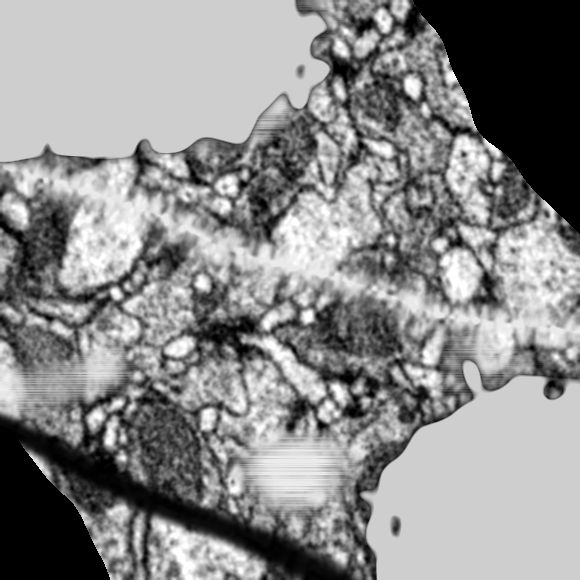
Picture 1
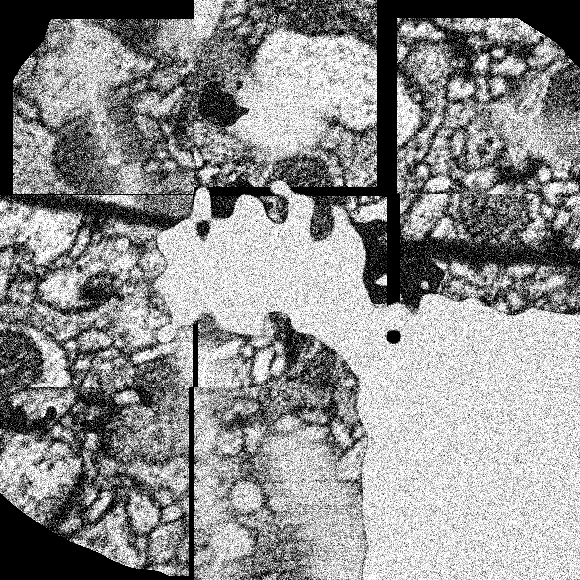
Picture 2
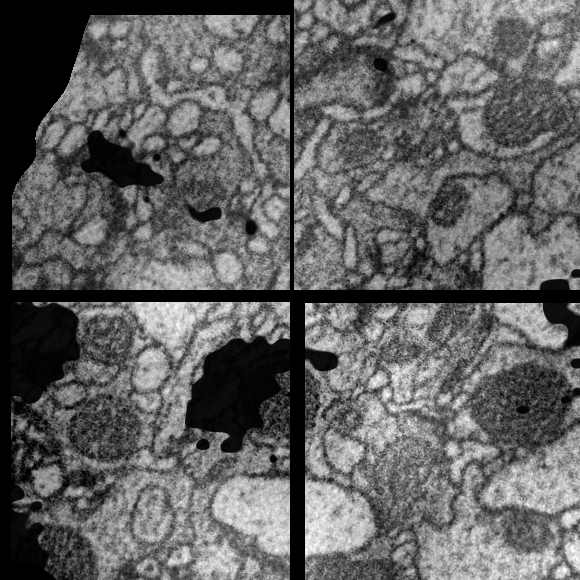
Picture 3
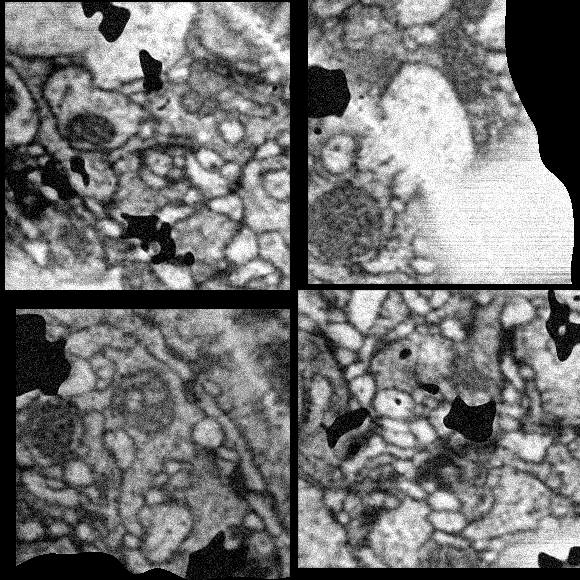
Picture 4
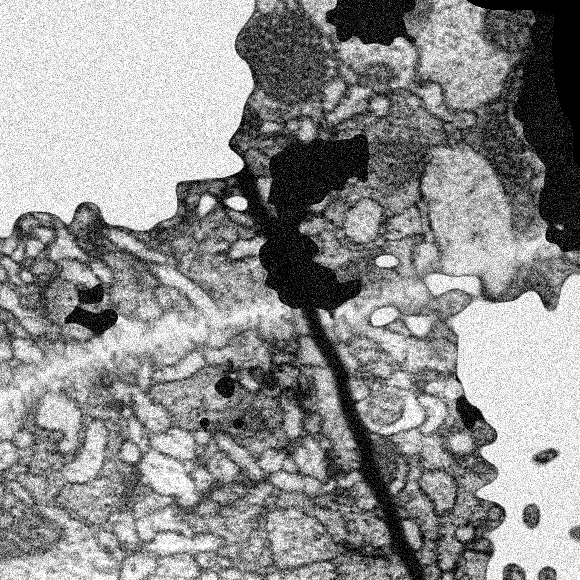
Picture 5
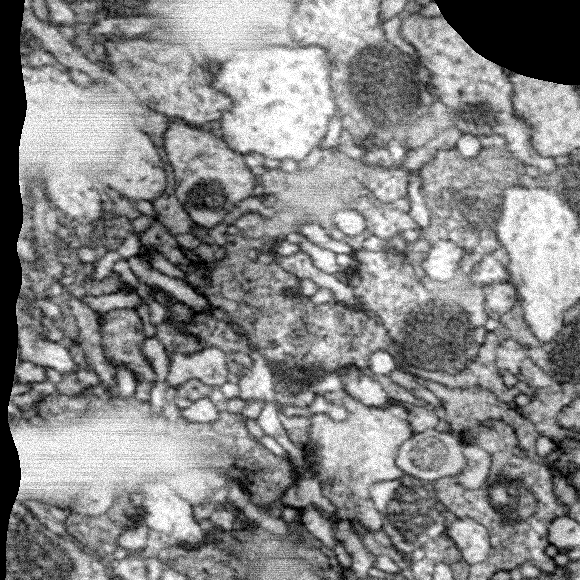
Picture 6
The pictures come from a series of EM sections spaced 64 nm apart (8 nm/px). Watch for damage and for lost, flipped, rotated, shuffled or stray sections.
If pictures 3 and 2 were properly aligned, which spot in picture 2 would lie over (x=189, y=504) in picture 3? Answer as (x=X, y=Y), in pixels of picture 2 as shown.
(x=436, y=135)

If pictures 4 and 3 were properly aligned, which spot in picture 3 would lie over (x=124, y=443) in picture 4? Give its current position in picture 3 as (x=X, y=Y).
(x=70, y=397)

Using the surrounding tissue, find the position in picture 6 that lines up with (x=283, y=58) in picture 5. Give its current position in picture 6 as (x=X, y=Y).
(x=383, y=90)

